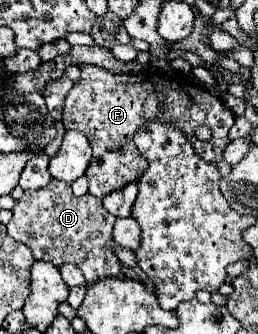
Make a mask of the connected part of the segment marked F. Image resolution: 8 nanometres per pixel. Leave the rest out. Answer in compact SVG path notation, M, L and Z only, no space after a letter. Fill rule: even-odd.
M81 67L81 83L77 83L65 97L63 127L85 133L91 143L93 157L87 169L89 193L105 197L131 181L137 181L147 169L147 159L135 145L135 133L141 123L163 121L175 123L191 139L195 153L207 161L221 161L223 151L229 145L229 129L235 123L235 115L225 107L223 99L213 97L207 89L193 83L193 79L181 71L159 73L155 67L147 67L131 75L115 75L99 67ZM207 125L213 131L213 139L203 143L195 139L195 129Z

